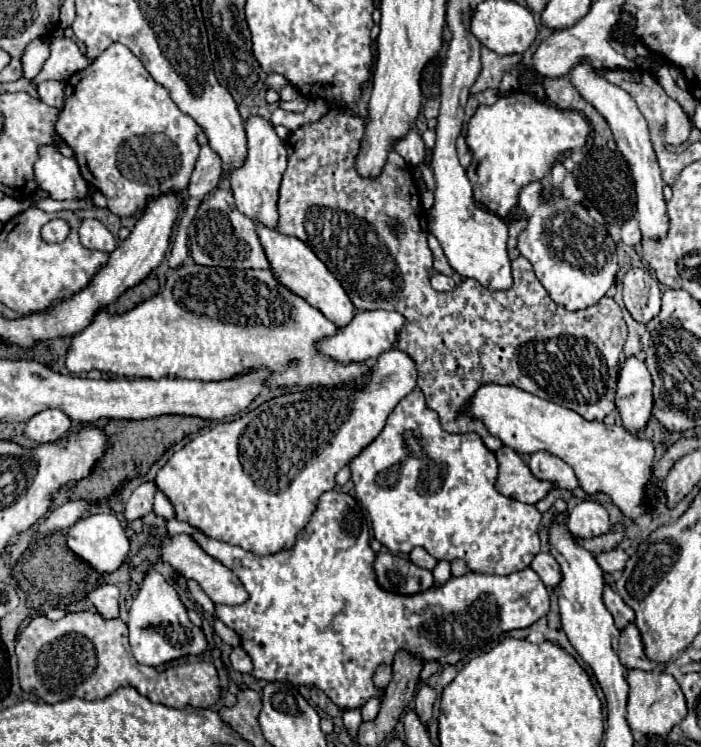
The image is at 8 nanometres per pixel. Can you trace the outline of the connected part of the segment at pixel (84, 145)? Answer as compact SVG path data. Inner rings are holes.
M112 43L98 59L78 73L78 79L74 75L68 81L64 109L56 121L56 133L72 147L82 177L106 195L108 209L118 217L130 217L136 211L142 211L146 201L154 195L184 191L188 187L188 177L192 175L200 153L196 141L200 131L200 125L182 113L170 99L168 91L150 77L142 61L120 43Z

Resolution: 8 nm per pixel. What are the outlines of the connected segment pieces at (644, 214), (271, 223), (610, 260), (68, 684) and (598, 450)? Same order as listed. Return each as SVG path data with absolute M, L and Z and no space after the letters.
M578 65L570 73L570 81L580 91L580 95L588 103L592 103L598 109L598 113L606 119L606 123L610 125L610 129L614 133L618 151L626 157L626 161L630 165L630 171L632 171L632 177L636 183L636 195L638 195L636 205L638 205L638 225L640 225L642 239L654 239L654 241L664 239L668 233L668 225L670 225L666 201L664 201L664 193L662 193L666 183L662 181L662 175L660 175L660 167L658 167L658 161L656 161L656 155L652 149L646 121L644 121L642 113L638 111L634 99L624 89L608 83L604 79L604 75L598 73L592 65Z
M254 115L246 121L246 135L248 135L248 159L246 163L232 171L230 187L236 199L236 209L250 217L252 221L260 221L266 227L278 227L278 189L282 181L282 173L286 169L286 147L274 133L270 121Z
M542 181L530 183L520 193L518 203L528 215L528 229L536 229L536 239L518 241L522 257L526 257L540 283L550 297L568 311L586 309L600 301L616 281L618 251L606 225L596 223L584 205L566 197L544 195Z
M68 613L58 621L50 621L46 617L32 619L26 629L20 633L16 641L16 657L18 657L18 675L20 685L24 691L34 693L38 699L46 703L58 703L64 699L80 697L80 699L104 699L114 693L118 687L128 685L134 687L142 695L156 699L156 703L168 707L212 707L220 699L220 679L218 671L208 661L196 661L186 665L166 667L164 671L157 671L154 667L138 665L130 653L128 645L128 627L122 619L104 619L98 613Z
M480 385L470 401L464 405L464 413L470 419L482 421L490 435L498 437L504 445L510 445L516 453L548 451L550 455L566 461L586 493L606 493L618 505L618 509L638 519L648 509L644 501L644 487L652 481L654 447L650 441L634 437L622 425L604 425L600 421L586 421L576 411L544 401L532 393L526 393L514 385Z

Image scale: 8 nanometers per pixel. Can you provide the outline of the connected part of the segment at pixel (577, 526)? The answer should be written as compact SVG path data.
M580 501L568 513L568 527L578 539L590 539L610 531L608 511L598 501Z

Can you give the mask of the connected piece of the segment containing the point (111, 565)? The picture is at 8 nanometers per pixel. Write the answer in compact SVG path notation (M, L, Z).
M96 513L96 515L88 515L88 517L80 519L78 523L74 523L70 527L66 539L68 539L68 547L80 559L84 559L88 565L92 565L100 573L116 571L124 563L124 559L128 555L126 531L122 529L122 525L116 519L116 515L112 515L112 513Z

